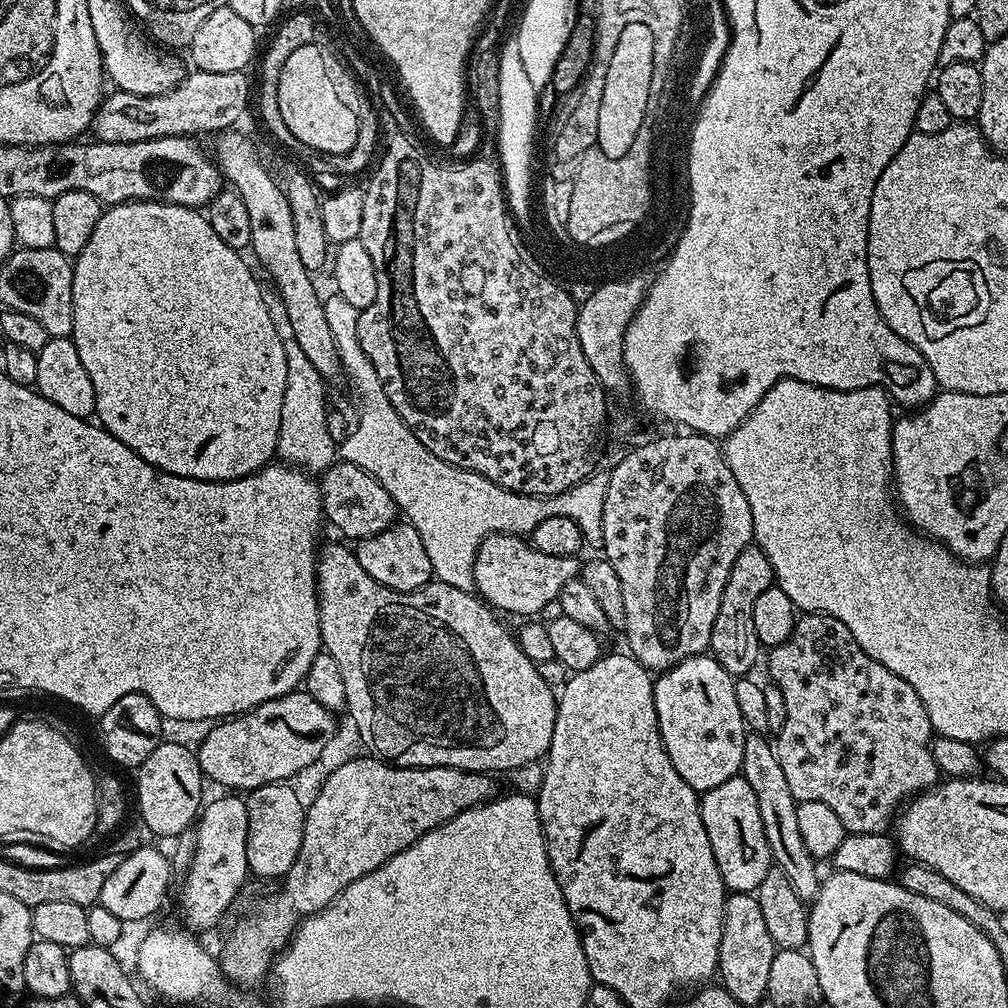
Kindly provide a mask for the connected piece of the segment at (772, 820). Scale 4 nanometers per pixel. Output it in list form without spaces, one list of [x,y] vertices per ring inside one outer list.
[[[745,735],[740,770],[746,782],[750,782],[754,798],[758,798],[758,814],[762,814],[762,830],[766,830],[766,846],[770,846],[773,865],[790,878],[790,886],[794,886],[794,894],[798,894],[800,900],[815,900],[822,883],[821,873],[816,873],[818,860],[802,843],[802,834],[798,831],[798,802],[790,794],[790,786],[786,786],[786,774],[782,774],[782,766],[778,766],[778,758],[767,735]]]

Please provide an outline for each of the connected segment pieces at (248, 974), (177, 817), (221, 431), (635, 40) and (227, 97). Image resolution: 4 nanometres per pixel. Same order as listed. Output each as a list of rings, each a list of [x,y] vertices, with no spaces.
[[[371,754],[363,755],[342,761],[325,778],[312,804],[310,800],[307,805],[302,846],[298,850],[298,858],[294,858],[294,866],[290,866],[288,873],[282,877],[281,884],[284,885],[277,892],[262,897],[225,938],[224,949],[218,952],[218,959],[220,969],[233,985],[255,989],[252,987],[262,983],[264,976],[266,980],[271,973],[276,957],[288,947],[304,917],[321,912],[338,898],[338,894],[342,894],[342,890],[346,890],[346,886],[350,886],[350,882],[358,882],[358,878],[378,870],[378,866],[394,858],[394,854],[409,848],[430,830],[442,826],[466,810],[485,804],[498,792],[492,781],[495,779],[487,772],[463,772],[457,768],[400,768],[396,764],[385,764]]]
[[[161,742],[150,754],[150,758],[140,764],[135,776],[136,804],[140,807],[140,816],[145,826],[154,835],[175,838],[195,825],[205,799],[206,780],[191,747],[188,749],[184,744]]]
[[[132,200],[128,204],[113,204],[105,207],[98,218],[97,226],[90,236],[89,242],[85,248],[74,257],[72,265],[72,289],[74,290],[74,326],[72,327],[71,340],[78,350],[78,358],[82,358],[82,366],[86,366],[86,374],[90,374],[90,382],[94,382],[94,398],[96,399],[95,419],[99,421],[102,427],[109,432],[118,442],[130,446],[134,454],[146,458],[155,468],[161,468],[164,472],[178,474],[186,478],[195,480],[237,480],[243,476],[254,474],[259,468],[264,468],[273,463],[277,455],[278,430],[282,426],[282,398],[286,394],[286,350],[284,349],[285,337],[280,336],[276,329],[276,320],[272,317],[272,312],[268,309],[268,304],[264,301],[264,292],[260,289],[260,284],[256,281],[254,273],[248,269],[248,264],[243,260],[241,253],[235,248],[226,246],[218,234],[214,234],[214,226],[210,226],[207,215],[203,211],[178,206],[177,204],[164,204],[161,200]]]
[[[630,21],[618,37],[610,60],[608,87],[600,116],[600,144],[604,155],[622,155],[636,135],[640,117],[645,116],[645,101],[649,101],[650,78],[654,74],[654,39],[649,27]]]
[[[192,70],[174,90],[139,96],[133,92],[112,90],[101,99],[92,122],[91,131],[102,144],[142,142],[163,136],[199,137],[199,132],[219,134],[231,129],[248,108],[247,71],[230,74],[210,74]]]

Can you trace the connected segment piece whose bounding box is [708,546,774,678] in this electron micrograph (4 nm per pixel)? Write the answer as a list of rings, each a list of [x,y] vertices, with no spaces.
[[[749,546],[738,554],[730,570],[730,578],[722,590],[722,602],[718,606],[718,618],[714,618],[714,630],[708,643],[710,654],[733,678],[744,678],[749,675],[756,655],[762,652],[762,646],[754,634],[752,625],[752,607],[754,598],[762,590],[773,587],[772,567],[762,549]]]

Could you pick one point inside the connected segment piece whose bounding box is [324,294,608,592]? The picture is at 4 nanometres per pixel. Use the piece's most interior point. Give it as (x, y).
(454, 510)

